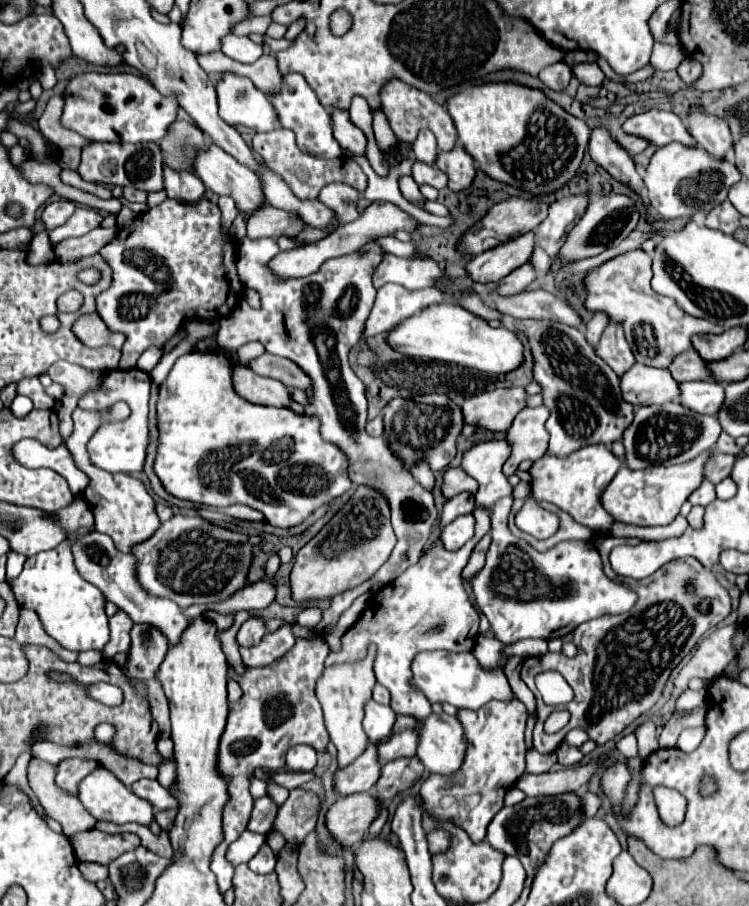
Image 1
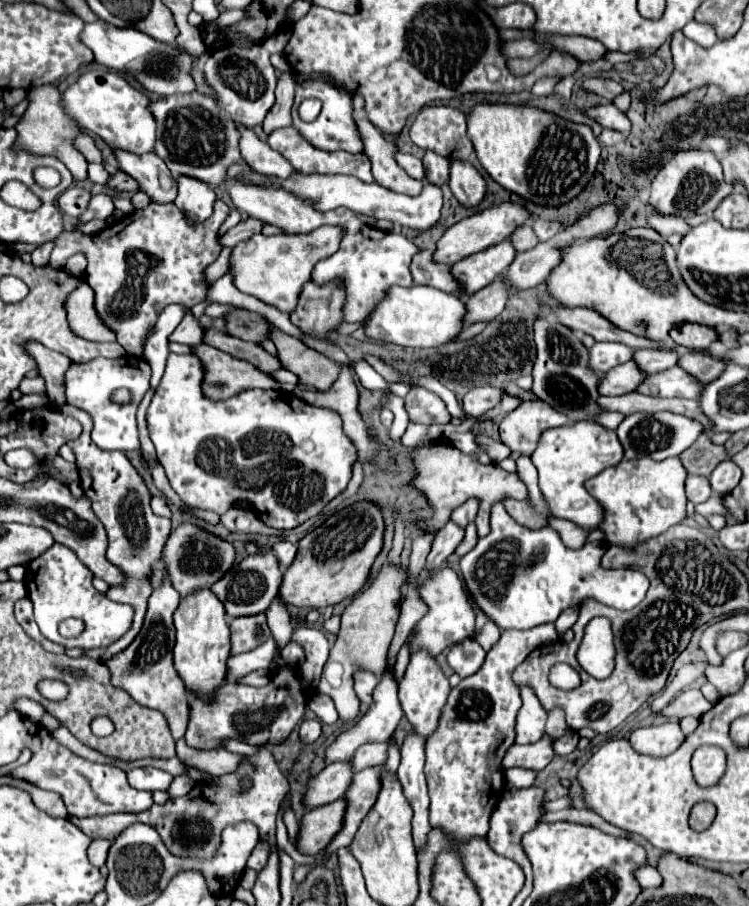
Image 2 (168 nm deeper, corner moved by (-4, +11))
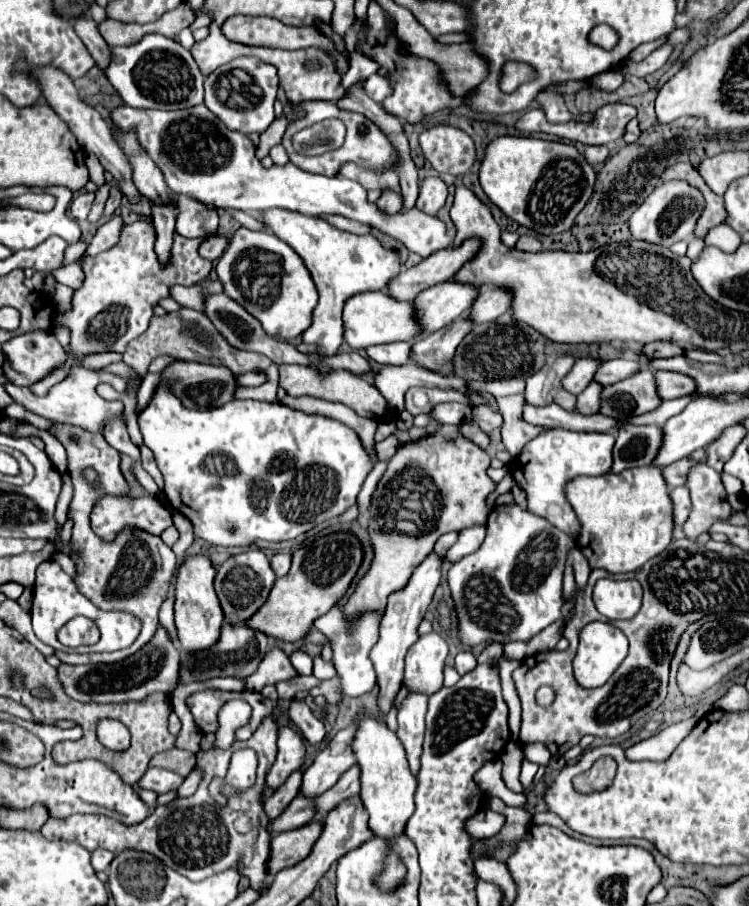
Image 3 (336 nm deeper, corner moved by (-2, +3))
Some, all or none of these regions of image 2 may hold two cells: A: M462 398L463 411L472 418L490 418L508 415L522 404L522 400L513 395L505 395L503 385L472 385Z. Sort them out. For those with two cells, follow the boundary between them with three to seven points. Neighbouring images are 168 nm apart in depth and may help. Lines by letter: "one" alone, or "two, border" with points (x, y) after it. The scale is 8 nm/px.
A: two, border (504, 394), (495, 406), (480, 416)

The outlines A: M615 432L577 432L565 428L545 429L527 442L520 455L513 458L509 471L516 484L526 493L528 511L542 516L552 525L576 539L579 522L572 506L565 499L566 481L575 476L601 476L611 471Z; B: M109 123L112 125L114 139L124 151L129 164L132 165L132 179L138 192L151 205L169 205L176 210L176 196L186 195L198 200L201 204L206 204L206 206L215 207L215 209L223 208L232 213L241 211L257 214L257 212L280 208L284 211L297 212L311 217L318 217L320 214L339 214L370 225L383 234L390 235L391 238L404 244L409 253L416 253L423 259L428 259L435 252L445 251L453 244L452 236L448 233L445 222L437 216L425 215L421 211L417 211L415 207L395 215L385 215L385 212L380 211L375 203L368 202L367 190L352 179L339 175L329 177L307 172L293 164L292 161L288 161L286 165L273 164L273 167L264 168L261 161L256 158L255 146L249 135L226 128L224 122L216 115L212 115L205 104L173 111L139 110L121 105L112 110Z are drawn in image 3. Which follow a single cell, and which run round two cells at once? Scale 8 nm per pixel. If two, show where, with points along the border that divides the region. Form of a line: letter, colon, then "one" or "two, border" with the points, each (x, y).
A: one
B: two, border (112, 126), (136, 137), (136, 144), (159, 169), (175, 196)

